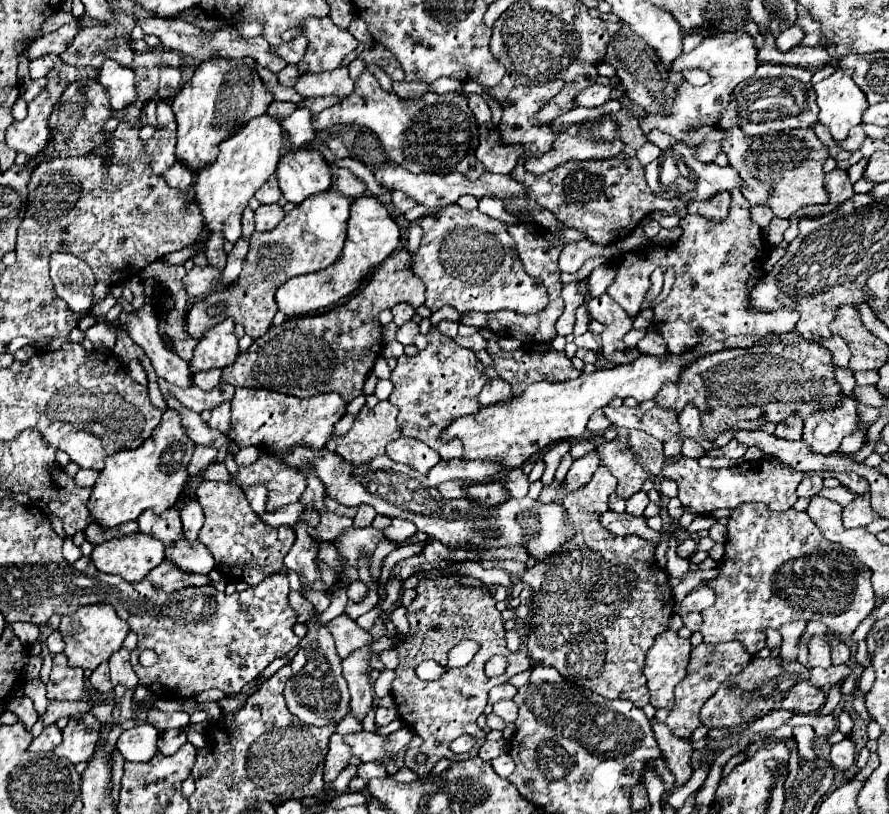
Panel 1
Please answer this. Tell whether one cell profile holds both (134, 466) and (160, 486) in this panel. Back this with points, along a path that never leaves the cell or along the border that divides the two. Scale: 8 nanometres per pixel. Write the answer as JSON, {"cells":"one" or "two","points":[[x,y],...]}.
{"cells":"one","points":[[147,473]]}

